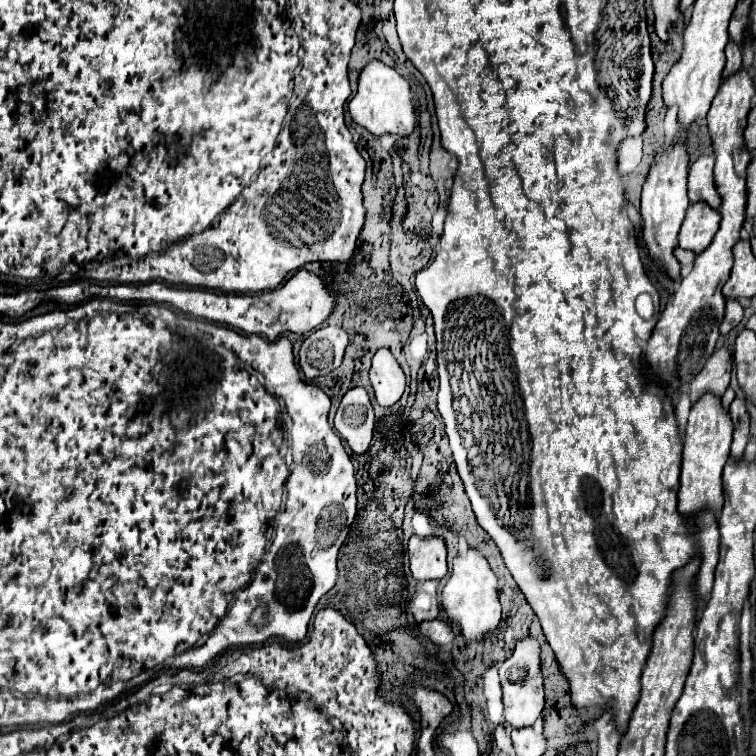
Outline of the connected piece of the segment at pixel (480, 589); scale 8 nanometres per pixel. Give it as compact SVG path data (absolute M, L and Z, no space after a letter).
M469 548L463 556L457 556L453 560L453 574L443 588L443 608L449 616L449 622L461 626L465 640L473 640L497 628L501 620L501 604L497 590L497 576L493 574L487 558L479 550Z

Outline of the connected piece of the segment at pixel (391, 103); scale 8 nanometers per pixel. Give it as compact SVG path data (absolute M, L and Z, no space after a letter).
M379 60L369 62L361 70L359 90L357 90L355 98L349 102L349 110L351 110L353 120L359 126L367 128L377 138L381 138L385 134L395 134L395 136L407 138L417 128L417 112L415 112L415 104L413 104L413 96L411 96L411 88L407 84L407 80L397 70L385 66Z

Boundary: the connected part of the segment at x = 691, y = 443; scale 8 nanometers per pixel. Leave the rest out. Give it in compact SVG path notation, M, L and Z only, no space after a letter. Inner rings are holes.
M705 392L699 400L691 404L691 414L685 430L683 446L683 466L681 466L681 490L679 490L679 510L683 516L691 516L701 508L719 512L723 506L721 472L729 458L733 422L729 410L721 406L721 398Z

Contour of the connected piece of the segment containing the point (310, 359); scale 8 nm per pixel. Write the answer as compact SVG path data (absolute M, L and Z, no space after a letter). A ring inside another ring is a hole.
M325 326L311 332L299 352L299 366L303 374L313 380L317 376L327 376L335 368L339 368L343 360L343 352L349 344L349 336L343 328Z

